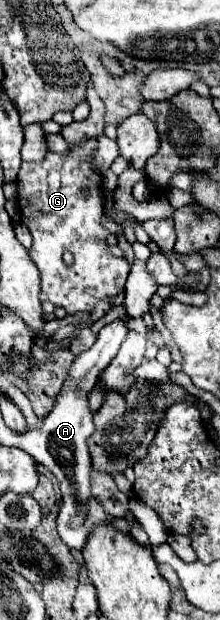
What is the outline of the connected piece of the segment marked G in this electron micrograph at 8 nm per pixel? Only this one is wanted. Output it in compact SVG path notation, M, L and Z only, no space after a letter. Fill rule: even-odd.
M96 139L70 147L68 155L46 153L42 163L22 163L16 177L22 221L30 229L30 259L40 271L40 299L64 307L68 313L90 313L98 299L116 297L126 283L130 265L108 253L108 231L102 227L104 185L90 167ZM70 251L74 263L66 265L62 255Z

